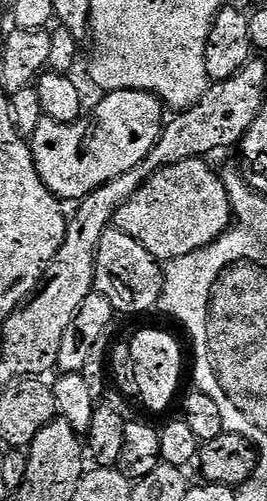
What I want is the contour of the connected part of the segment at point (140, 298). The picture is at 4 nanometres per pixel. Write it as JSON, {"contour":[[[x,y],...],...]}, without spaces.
{"contour":[[[114,227],[107,229],[101,235],[101,243],[97,243],[95,256],[95,288],[109,301],[116,314],[147,313],[151,308],[160,304],[163,295],[164,270],[160,262],[155,260],[137,239],[129,239],[125,231]]]}

